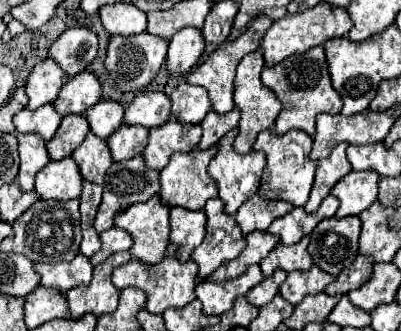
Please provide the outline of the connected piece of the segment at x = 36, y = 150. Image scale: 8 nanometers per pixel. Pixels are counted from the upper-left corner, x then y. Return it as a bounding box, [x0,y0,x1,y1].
[18,133,50,191]

